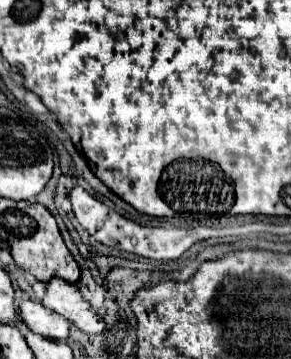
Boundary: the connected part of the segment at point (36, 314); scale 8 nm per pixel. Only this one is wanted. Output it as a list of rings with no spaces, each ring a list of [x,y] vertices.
[[[31,299],[21,301],[19,315],[31,331],[35,331],[43,337],[67,339],[67,335],[69,335],[69,327],[71,327],[69,321],[65,317],[61,317],[59,313],[43,307],[39,301],[31,301]]]

